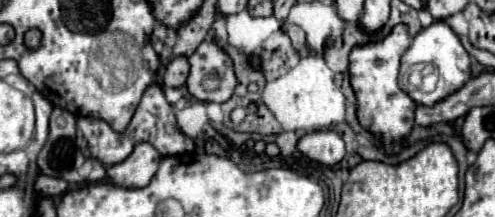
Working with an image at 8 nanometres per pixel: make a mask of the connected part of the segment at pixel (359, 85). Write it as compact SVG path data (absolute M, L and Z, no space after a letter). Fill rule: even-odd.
M396 25L384 39L356 45L350 51L348 73L350 73L350 85L356 93L356 107L358 107L356 117L366 131L382 137L380 143L386 155L398 155L402 151L402 139L408 137L414 127L416 103L398 85L400 57L408 47L410 47L408 27Z

